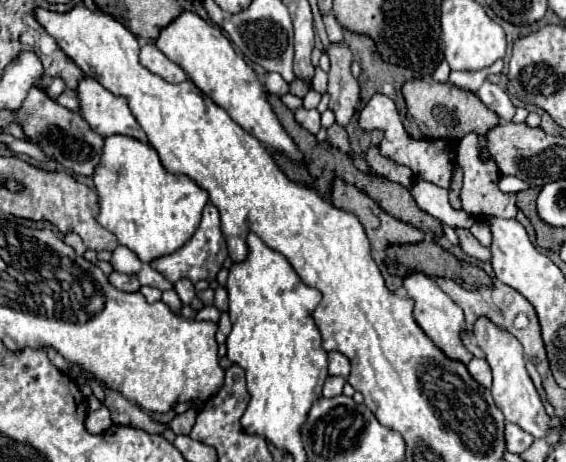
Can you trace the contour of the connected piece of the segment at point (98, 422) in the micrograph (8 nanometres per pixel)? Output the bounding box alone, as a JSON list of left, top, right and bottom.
[86,406,112,434]

